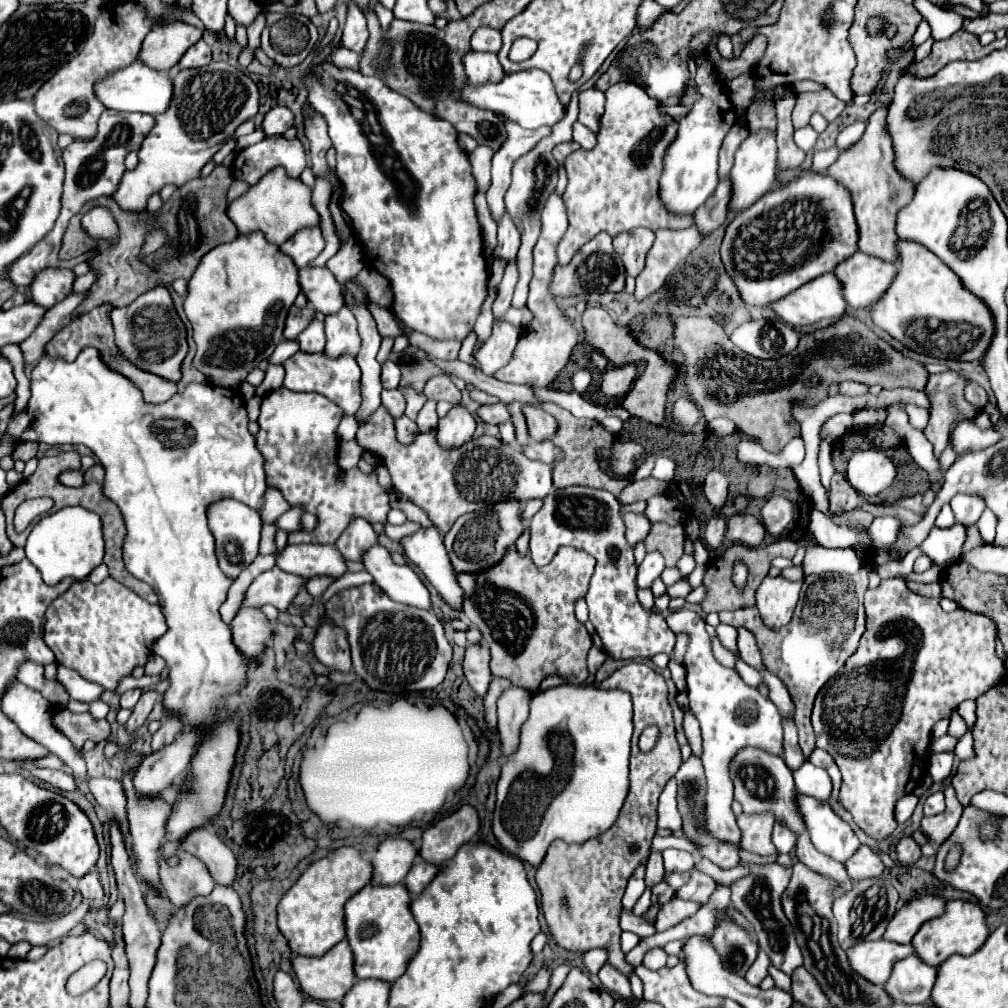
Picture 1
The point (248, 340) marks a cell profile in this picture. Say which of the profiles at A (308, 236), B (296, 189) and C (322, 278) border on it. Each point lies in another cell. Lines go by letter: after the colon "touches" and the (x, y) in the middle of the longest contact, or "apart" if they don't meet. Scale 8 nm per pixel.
A: touches (288, 256)
B: touches (263, 235)
C: touches (298, 279)

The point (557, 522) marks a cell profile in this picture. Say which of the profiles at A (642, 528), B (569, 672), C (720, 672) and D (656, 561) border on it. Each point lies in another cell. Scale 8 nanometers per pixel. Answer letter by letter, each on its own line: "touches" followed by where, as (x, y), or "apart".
A: touches (624, 533)
B: touches (569, 546)
C: touches (669, 626)
D: touches (636, 578)

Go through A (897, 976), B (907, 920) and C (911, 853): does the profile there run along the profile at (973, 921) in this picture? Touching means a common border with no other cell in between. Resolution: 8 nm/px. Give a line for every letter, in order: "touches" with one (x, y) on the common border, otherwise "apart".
A: touches (924, 961)
B: touches (927, 920)
C: apart

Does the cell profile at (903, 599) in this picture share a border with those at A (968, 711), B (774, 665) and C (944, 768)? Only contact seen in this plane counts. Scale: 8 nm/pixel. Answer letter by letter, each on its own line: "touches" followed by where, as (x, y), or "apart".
A: touches (964, 701)
B: touches (860, 637)
C: touches (928, 764)

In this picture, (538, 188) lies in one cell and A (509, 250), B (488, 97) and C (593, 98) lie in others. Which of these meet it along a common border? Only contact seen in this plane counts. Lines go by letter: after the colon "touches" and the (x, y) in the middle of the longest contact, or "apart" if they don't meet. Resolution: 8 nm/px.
A: touches (517, 229)
B: touches (561, 118)
C: touches (578, 106)

